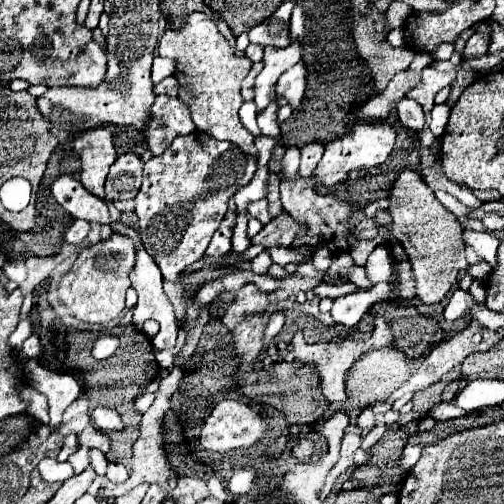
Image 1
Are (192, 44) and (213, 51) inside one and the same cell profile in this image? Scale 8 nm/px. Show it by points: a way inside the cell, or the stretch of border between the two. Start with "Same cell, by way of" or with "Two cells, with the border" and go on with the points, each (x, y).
Same cell, by way of (200, 53)

